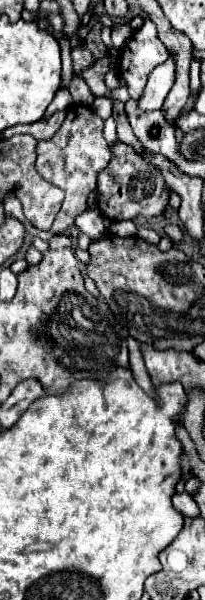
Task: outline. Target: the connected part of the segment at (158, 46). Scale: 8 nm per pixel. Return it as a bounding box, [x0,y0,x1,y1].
[120,20,169,100]

